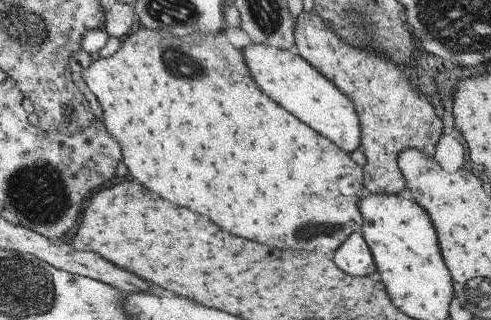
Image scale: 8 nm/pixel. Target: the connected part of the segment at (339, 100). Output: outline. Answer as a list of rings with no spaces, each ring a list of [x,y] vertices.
[[[251,44],[241,49],[249,75],[257,83],[259,89],[271,97],[293,117],[303,121],[307,127],[317,131],[319,135],[333,141],[339,149],[351,153],[359,148],[359,123],[353,103],[337,91],[320,71],[311,67],[294,50],[280,50],[263,44]]]

